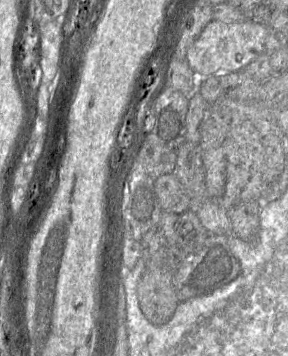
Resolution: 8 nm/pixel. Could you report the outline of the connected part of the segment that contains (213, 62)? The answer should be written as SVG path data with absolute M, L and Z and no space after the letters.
M212 20L188 48L186 60L200 79L223 72L241 71L265 52L267 35L268 26L251 20L241 22Z

